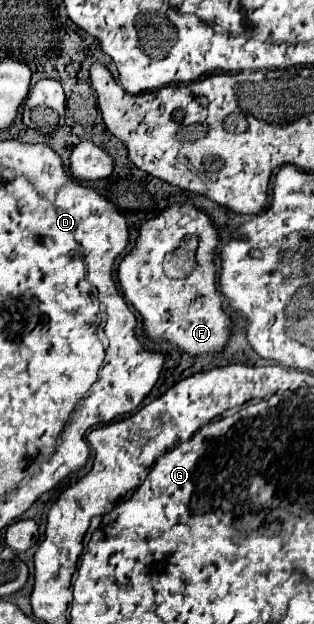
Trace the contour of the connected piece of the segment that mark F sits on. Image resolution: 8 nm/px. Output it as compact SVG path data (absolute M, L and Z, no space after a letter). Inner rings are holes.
M171 204L161 210L157 216L143 220L139 228L137 242L129 254L119 262L119 284L125 298L135 306L143 318L143 332L149 340L171 342L177 350L189 356L215 354L221 352L233 334L233 318L223 310L223 296L219 290L213 290L213 284L197 284L197 280L217 280L215 250L221 246L221 238L209 214L199 210L193 204ZM195 234L199 236L197 262L199 266L181 280L173 280L163 274L161 264L163 256L169 250L175 250L179 242Z

